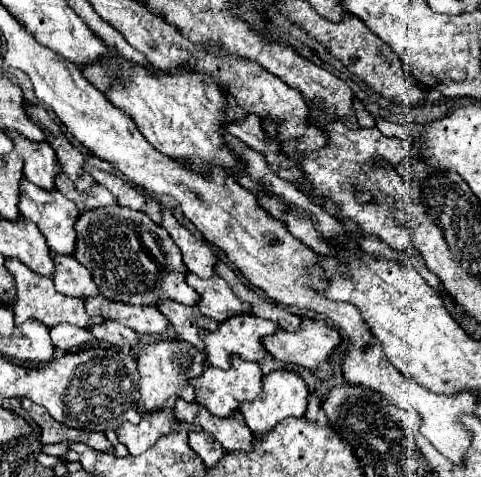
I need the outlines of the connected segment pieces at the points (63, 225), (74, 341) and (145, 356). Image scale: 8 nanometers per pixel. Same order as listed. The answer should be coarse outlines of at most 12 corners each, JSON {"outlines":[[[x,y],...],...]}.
{"outlines":[[[22,180],[18,210],[50,250],[74,256],[80,210]],[[72,324],[50,328],[54,346],[64,352],[96,342],[90,330]],[[156,342],[138,356],[146,412],[174,408],[202,376],[204,354]]]}

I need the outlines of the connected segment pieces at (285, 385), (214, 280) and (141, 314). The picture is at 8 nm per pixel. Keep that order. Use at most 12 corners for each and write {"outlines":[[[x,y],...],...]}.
{"outlines":[[[296,372],[264,376],[258,400],[240,412],[256,438],[306,414],[308,388]],[[220,276],[186,282],[200,294],[204,316],[224,322],[250,312]],[[104,296],[84,300],[88,316],[116,320],[138,334],[162,334],[168,318]]]}

